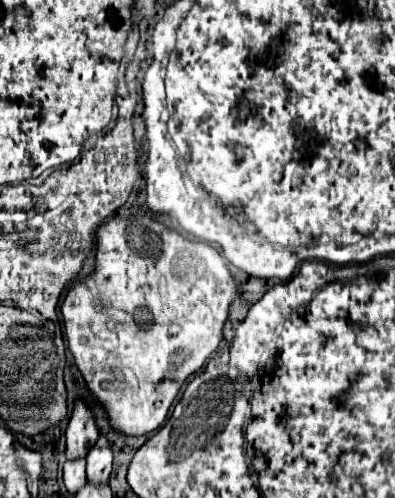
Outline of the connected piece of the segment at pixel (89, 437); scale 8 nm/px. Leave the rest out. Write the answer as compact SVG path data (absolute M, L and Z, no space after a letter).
M83 401L75 403L75 411L73 411L73 417L69 421L69 427L67 427L65 435L67 435L65 457L69 461L85 459L87 453L91 451L91 447L97 443L99 429L95 425L95 419L93 419L91 411L87 409L87 405Z

